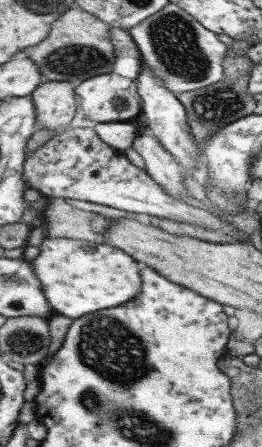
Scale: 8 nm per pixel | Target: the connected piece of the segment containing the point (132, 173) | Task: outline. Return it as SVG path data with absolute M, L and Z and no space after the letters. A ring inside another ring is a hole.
M77 128L61 131L43 147L26 156L22 169L28 187L40 191L43 197L79 199L115 207L131 213L146 213L177 223L189 222L205 226L222 234L229 234L231 243L243 241L241 234L215 216L210 210L197 208L169 195L146 171L131 164L123 151L103 143L94 128Z

